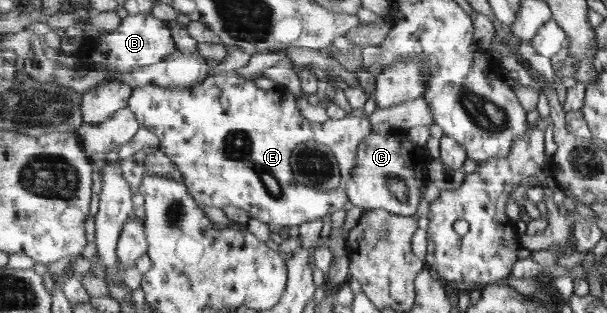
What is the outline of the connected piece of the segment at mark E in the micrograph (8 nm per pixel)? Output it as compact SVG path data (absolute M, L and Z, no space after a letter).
M236 73L210 75L204 81L190 88L164 88L158 85L135 88L128 107L132 112L135 112L138 120L141 121L141 126L145 126L157 135L160 150L176 165L178 171L182 174L183 183L200 206L207 205L218 209L232 206L242 209L247 212L250 218L268 225L269 231L272 233L279 233L282 230L288 231L292 226L300 227L302 224L315 222L319 219L329 220L334 212L342 210L346 206L346 202L349 202L348 183L352 179L353 169L357 168L358 147L362 140L372 133L373 125L369 117L348 116L344 119L344 122L346 122L344 136L328 136L330 132L326 132L328 130L326 122L311 122L302 117L298 106L296 106L296 96L288 88L278 86L272 91L265 92L262 88L258 88L252 79L246 79Z

